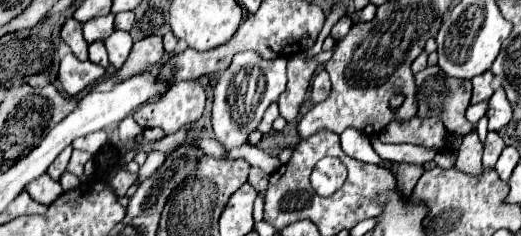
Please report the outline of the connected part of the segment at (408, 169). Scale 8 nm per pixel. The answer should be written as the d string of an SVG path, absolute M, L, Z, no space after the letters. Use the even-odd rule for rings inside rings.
M394 163L394 165L386 165L390 167L390 171L396 173L398 177L398 185L400 185L400 195L402 197L410 197L416 181L420 179L420 175L424 173L422 165L406 165L406 163Z

